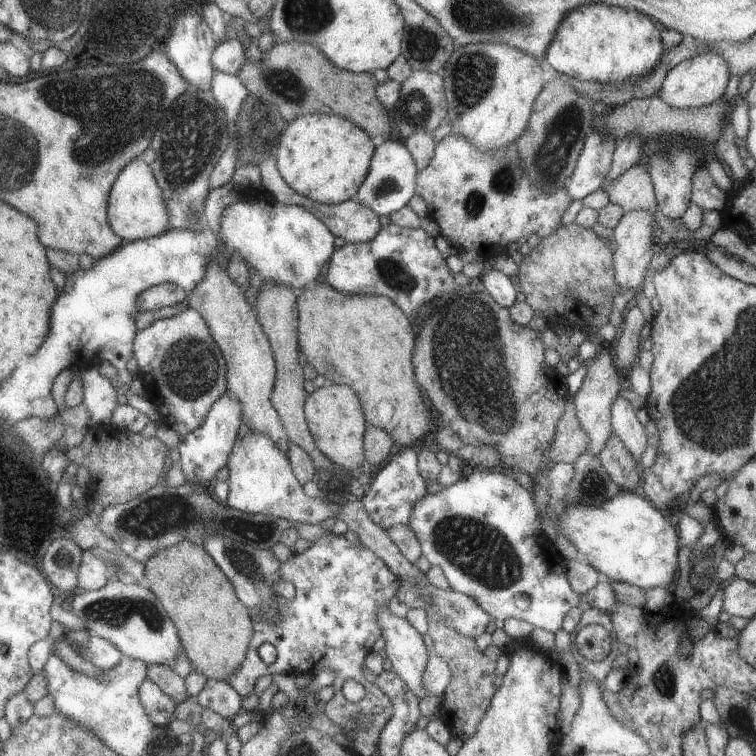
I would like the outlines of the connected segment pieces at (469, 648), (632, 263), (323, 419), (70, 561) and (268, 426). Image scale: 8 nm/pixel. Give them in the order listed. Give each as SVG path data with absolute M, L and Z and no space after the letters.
M432 613L429 621L429 634L434 640L433 653L443 657L452 672L451 684L446 688L440 712L441 720L450 730L452 736L459 737L463 742L476 733L484 714L491 707L491 699L500 689L502 676L496 676L494 653L480 652L471 637L460 635L457 630L445 625L445 620Z
M647 211L625 212L623 218L614 228L614 238L611 241L611 256L613 258L613 268L615 271L615 282L625 293L628 290L638 291L641 289L647 269L656 255L653 252L652 234L655 232L655 215Z
M328 382L310 393L305 403L305 416L318 450L331 462L346 472L353 471L366 462L364 436L368 423L361 401L350 386Z
M66 537L54 540L42 558L41 572L52 586L77 592L82 558L83 551L72 540Z
M211 259L204 279L188 294L188 302L189 307L204 318L224 356L227 363L227 394L240 402L241 418L252 433L266 434L280 451L287 454L292 442L270 401L277 374L273 349L259 324L255 308L246 301L244 290L230 279L227 270L218 266L216 259Z

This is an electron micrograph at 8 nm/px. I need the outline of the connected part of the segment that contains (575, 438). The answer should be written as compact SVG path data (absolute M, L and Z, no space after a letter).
M572 394L567 398L566 412L558 422L554 439L542 461L550 463L572 463L587 450L588 438L577 420L576 408Z

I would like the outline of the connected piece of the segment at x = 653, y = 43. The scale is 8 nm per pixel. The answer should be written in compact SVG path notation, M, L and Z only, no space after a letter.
M589 3L572 10L564 18L556 37L548 46L545 59L558 74L579 82L616 85L654 72L668 50L660 34L652 20L636 10Z

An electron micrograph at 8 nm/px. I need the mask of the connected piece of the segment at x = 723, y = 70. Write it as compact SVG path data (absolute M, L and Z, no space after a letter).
M702 53L674 66L662 84L661 98L678 109L708 107L722 100L731 78L729 65L721 55Z

